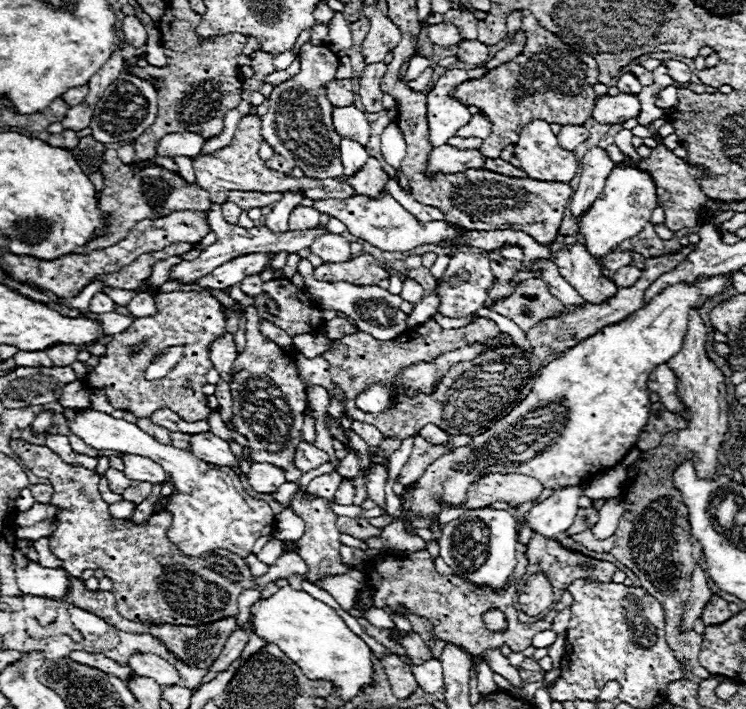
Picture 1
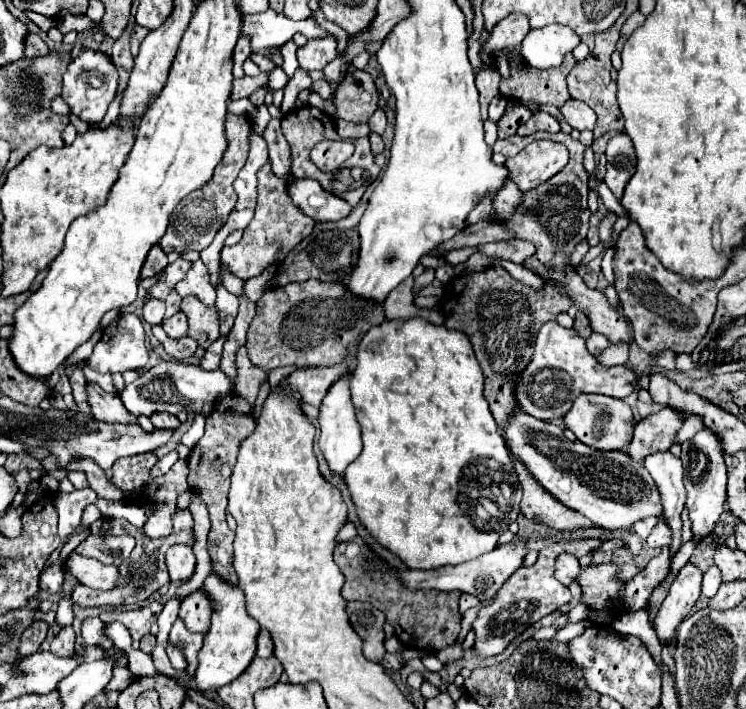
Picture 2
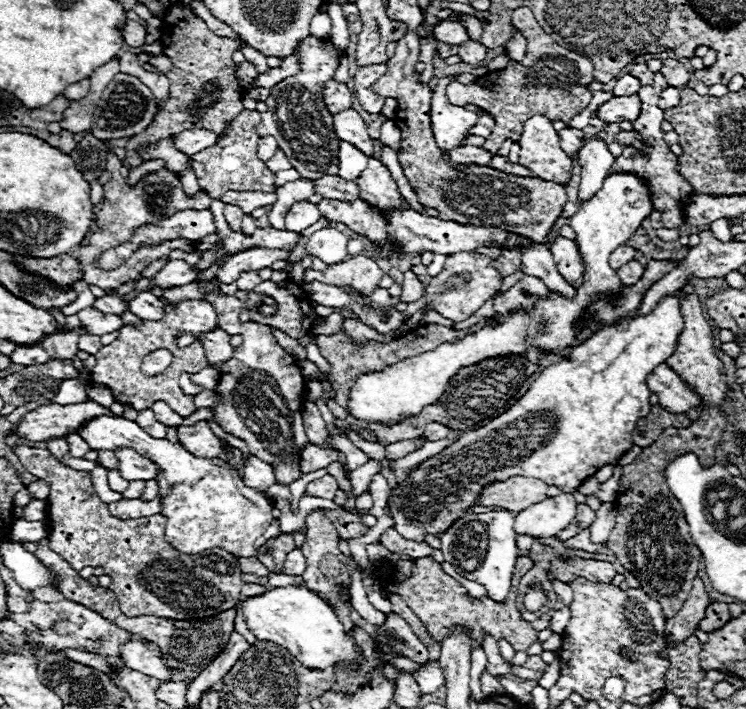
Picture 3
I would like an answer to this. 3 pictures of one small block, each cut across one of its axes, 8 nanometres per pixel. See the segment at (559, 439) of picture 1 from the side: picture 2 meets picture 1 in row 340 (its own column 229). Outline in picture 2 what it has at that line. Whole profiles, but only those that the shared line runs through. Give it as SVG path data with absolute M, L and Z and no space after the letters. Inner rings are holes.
M208 574L202 590L212 600L212 626L208 636L204 636L204 646L198 654L198 670L196 670L196 684L200 690L210 692L224 684L236 680L256 656L256 636L260 632L260 624L248 616L244 608L244 592L238 586L222 580L218 574Z

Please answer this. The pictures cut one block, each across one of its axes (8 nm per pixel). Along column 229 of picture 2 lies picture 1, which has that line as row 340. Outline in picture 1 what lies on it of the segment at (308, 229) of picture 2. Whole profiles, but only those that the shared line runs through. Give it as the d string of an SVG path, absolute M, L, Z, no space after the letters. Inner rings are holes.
M254 307L244 308L246 317L246 350L238 354L232 374L232 398L234 398L234 424L240 434L248 436L252 458L258 462L270 462L286 470L286 478L300 480L302 472L292 466L294 450L302 442L302 426L306 404L306 388L300 382L298 368L284 350L272 340L264 338L259 330L259 318Z

